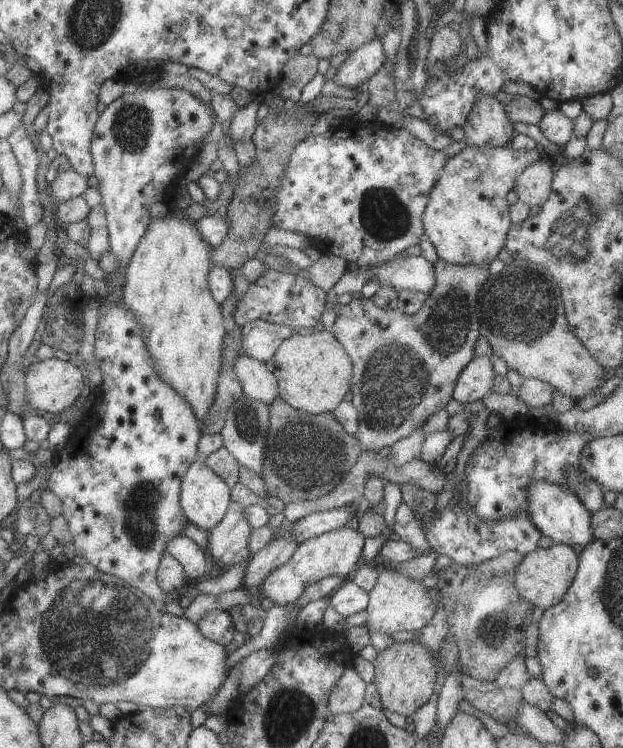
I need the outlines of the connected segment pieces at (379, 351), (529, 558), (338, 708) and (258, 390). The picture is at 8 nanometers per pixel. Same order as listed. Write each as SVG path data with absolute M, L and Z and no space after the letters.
M438 260L434 263L434 283L432 289L426 294L425 302L423 306L419 308L415 314L406 315L399 309L383 310L377 308L371 299L357 298L351 299L347 305L339 306L339 310L336 312L335 320L329 329L330 333L335 337L335 340L341 344L343 350L349 356L352 369L350 382L350 391L352 392L353 406L358 414L358 429L353 435L357 440L359 446L363 450L371 450L377 452L383 446L391 446L394 442L397 442L400 438L409 436L416 428L424 425L424 422L434 412L441 410L452 399L452 390L459 376L459 373L465 368L465 365L474 357L473 346L475 346L475 340L479 336L479 323L476 315L477 293L483 283L490 276L487 270L489 264L481 263L480 265L454 265L443 260Z
M553 543L550 547L537 547L527 553L515 567L514 583L522 599L533 607L549 608L561 600L574 579L578 565L578 556L570 546Z
M353 666L343 669L339 680L333 685L328 696L327 708L332 715L353 713L364 703L366 682Z
M245 354L237 355L232 371L246 397L269 406L270 402L278 396L277 379L267 370L265 363Z

